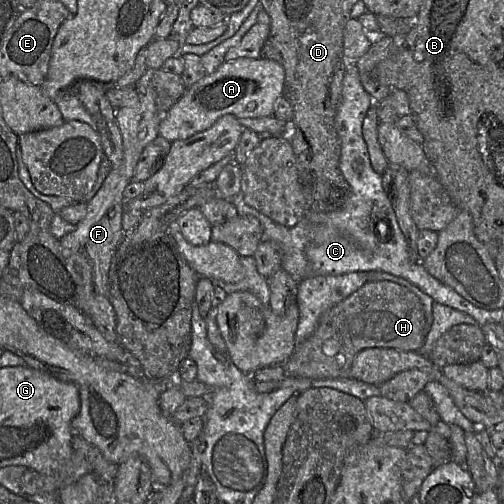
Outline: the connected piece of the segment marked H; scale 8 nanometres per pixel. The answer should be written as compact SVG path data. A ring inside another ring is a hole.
M369 282L329 308L312 335L296 345L292 355L282 365L288 376L310 380L350 378L353 360L364 349L420 351L427 336L425 323L424 309L417 295L394 282Z

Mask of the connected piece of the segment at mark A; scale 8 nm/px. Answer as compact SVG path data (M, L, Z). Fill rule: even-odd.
M240 58L224 62L215 72L205 75L191 87L186 88L160 122L158 134L172 143L177 140L185 140L198 132L207 130L225 115L233 115L237 119L273 116L275 104L284 94L284 82L284 67L276 61L264 58Z

